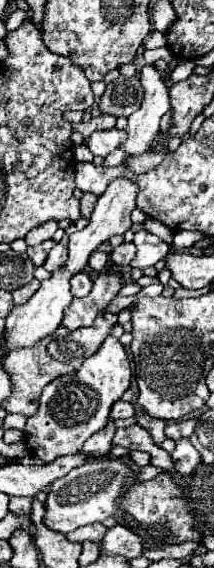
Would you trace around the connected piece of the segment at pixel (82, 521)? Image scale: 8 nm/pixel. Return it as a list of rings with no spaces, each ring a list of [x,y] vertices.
[[[112,458],[88,460],[86,464],[70,470],[64,478],[58,478],[56,482],[52,482],[52,488],[44,502],[44,508],[46,508],[42,518],[44,526],[60,534],[70,534],[80,526],[104,522],[114,514],[116,498],[122,494],[124,486],[128,486],[130,478],[132,478],[132,470],[120,460],[112,460]]]

